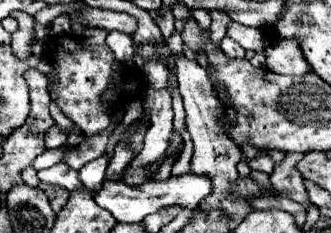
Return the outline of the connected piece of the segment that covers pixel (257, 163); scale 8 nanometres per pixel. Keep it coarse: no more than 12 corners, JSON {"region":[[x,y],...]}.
{"region":[[264,153],[248,161],[250,169],[272,173],[274,161]]}

